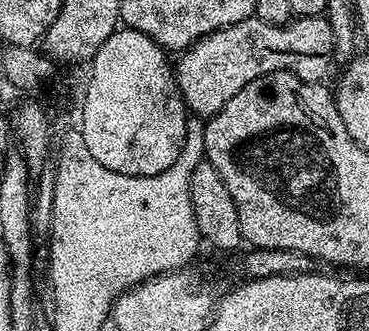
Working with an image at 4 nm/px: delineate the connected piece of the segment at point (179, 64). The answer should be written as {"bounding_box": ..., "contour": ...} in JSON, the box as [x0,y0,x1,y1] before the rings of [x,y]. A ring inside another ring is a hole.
{"bounding_box":[175,16,333,117],"contour":[[[298,16],[288,24],[268,24],[256,18],[215,30],[184,49],[175,60],[177,88],[194,117],[214,116],[247,82],[272,72],[290,72],[303,82],[322,83],[333,59],[332,30],[326,17]]]}

